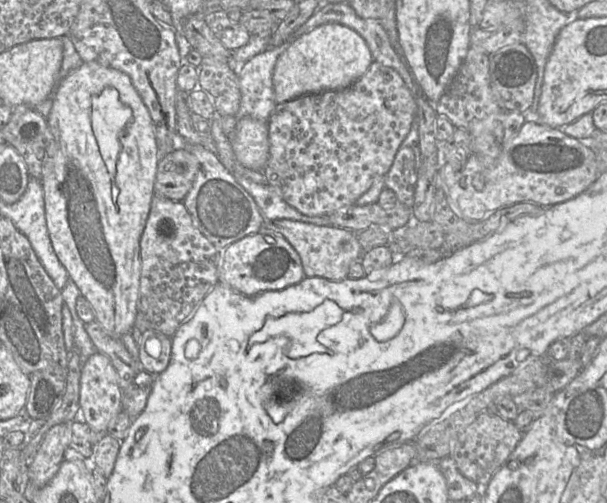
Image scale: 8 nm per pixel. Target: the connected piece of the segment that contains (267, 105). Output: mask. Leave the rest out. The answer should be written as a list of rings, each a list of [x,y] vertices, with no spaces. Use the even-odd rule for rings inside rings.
[[[290,38],[277,47],[269,47],[237,70],[241,92],[240,107],[235,117],[251,117],[268,122],[277,106],[272,75],[278,57],[288,48]]]

